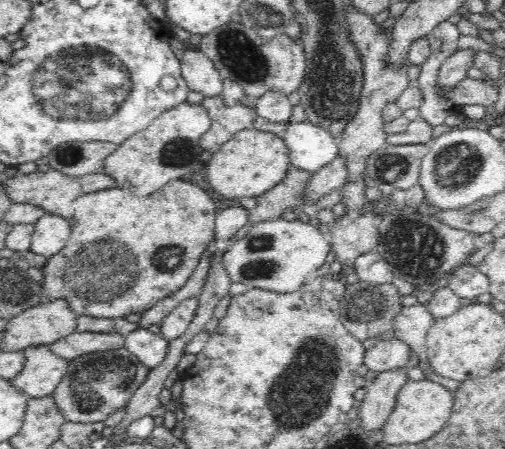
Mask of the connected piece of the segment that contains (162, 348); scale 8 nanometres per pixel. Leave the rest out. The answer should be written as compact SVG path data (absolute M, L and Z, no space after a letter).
M145 328L136 329L125 337L125 348L150 370L164 362L169 346L169 341L161 334L154 334Z

